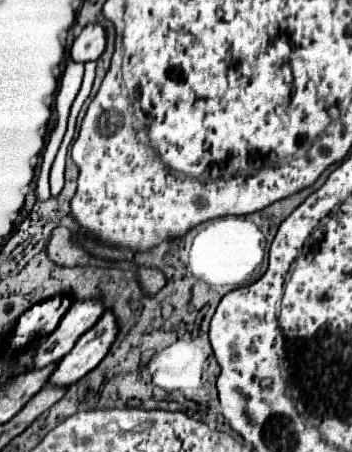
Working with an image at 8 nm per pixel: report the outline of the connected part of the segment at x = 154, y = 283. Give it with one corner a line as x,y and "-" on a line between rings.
138,267
138,277
142,281
144,293
148,293
148,295
156,295
166,285
164,273
154,267

